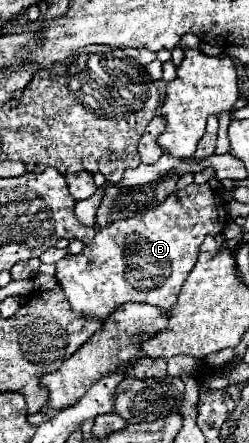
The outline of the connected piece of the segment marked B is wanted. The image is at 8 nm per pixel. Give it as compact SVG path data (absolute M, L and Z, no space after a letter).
M190 184L172 192L154 210L118 220L100 228L90 244L76 256L56 264L58 284L64 288L74 312L106 320L126 302L146 302L170 310L188 272L194 268L204 238L218 236L228 222L228 212L210 184Z

